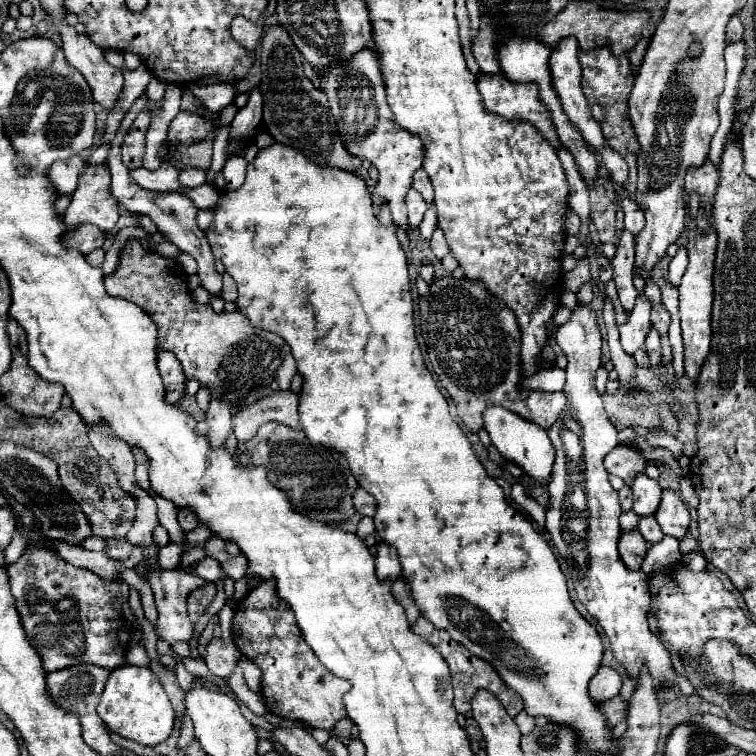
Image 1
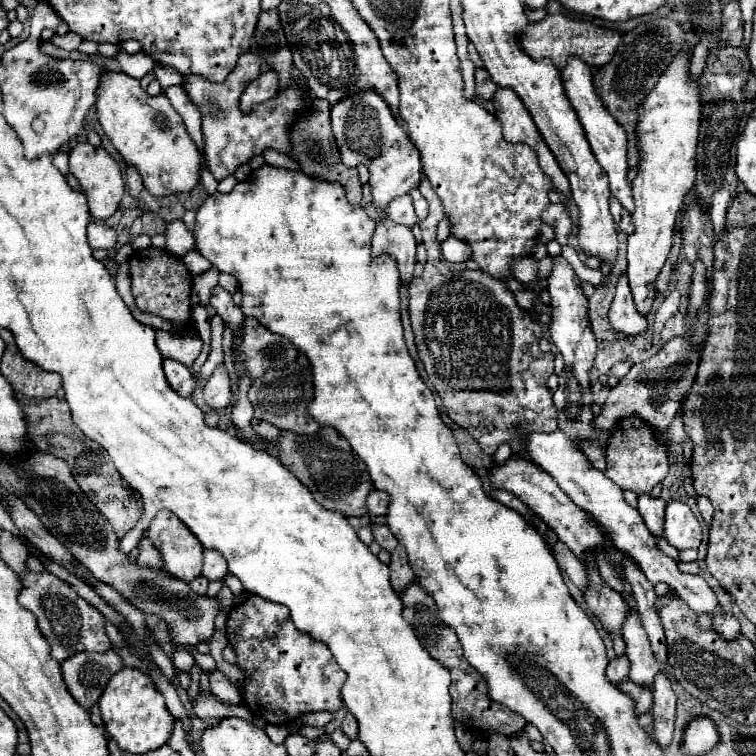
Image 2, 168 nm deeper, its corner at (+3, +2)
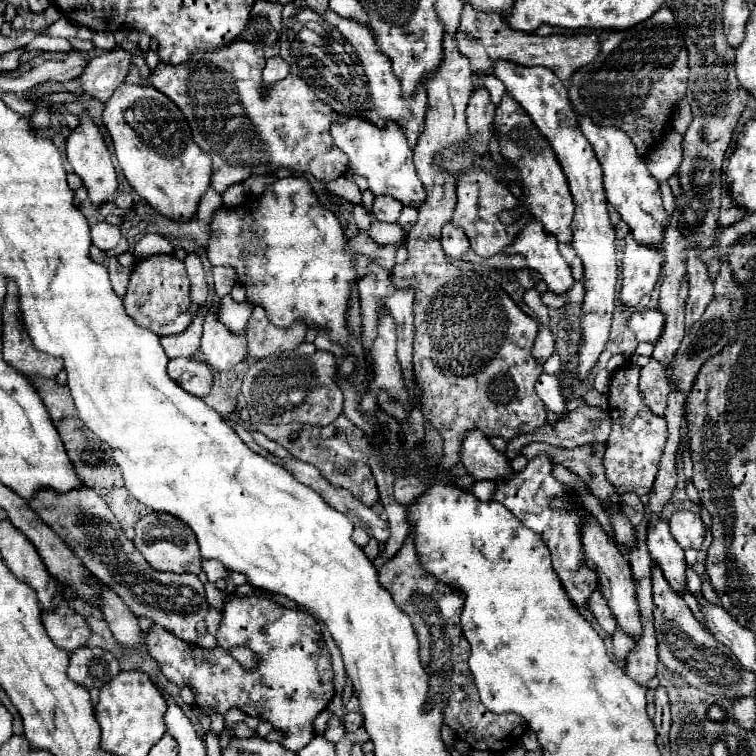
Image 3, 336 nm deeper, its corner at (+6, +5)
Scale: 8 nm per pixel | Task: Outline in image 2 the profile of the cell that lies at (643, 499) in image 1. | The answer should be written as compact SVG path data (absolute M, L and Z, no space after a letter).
M647 493L639 495L639 513L647 525L647 529L651 531L651 535L655 537L663 537L663 523L665 523L665 501L663 499L655 499Z

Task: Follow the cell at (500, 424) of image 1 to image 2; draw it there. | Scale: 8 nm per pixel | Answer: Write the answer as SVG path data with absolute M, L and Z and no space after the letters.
M555 429L553 433L531 433L527 453L529 453L529 457L535 465L539 465L545 473L549 473L559 483L559 487L573 499L573 503L577 507L585 509L601 525L603 533L609 537L613 547L619 553L633 559L635 565L645 573L645 577L653 585L667 583L695 613L709 613L713 617L713 631L723 641L735 641L741 635L739 619L735 619L733 615L727 615L723 611L723 607L719 605L713 589L705 583L705 579L701 579L697 575L681 573L677 569L677 563L671 557L667 557L665 553L659 551L659 547L655 543L655 537L645 527L639 511L633 509L631 505L627 505L627 501L623 499L621 487L617 487L601 471L597 471L561 429Z

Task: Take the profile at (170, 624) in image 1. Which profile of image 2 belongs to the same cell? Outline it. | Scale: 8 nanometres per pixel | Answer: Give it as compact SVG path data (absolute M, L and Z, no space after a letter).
M143 537L139 541L139 557L137 557L137 561L141 565L151 565L151 567L161 569L161 555L157 553L157 549L153 549L153 545L149 545L147 537Z

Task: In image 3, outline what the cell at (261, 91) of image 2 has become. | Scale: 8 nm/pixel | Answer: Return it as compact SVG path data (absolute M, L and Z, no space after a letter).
M274 56L266 62L266 68L262 72L262 86L270 88L274 82L280 82L286 76L288 76L288 64L280 56Z

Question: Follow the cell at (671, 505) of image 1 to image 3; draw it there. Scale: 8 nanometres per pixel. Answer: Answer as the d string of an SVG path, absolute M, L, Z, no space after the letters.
M676 510L670 518L670 532L682 550L700 548L704 542L704 522L696 512Z

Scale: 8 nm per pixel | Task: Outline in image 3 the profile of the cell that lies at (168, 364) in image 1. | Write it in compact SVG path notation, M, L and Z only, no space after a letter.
M176 358L168 362L170 378L186 392L204 398L212 386L212 370L194 358Z

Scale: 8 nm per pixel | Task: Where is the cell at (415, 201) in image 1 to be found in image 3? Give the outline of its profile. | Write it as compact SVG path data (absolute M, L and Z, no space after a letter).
M376 196L374 198L374 216L380 222L398 222L398 214L402 212L402 204L396 198L386 198L386 196Z

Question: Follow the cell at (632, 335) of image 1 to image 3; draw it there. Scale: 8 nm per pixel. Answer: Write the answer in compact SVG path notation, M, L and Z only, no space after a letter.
M628 234L624 240L626 240L626 248L622 260L620 300L628 300L630 306L636 306L640 304L642 296L654 290L660 278L664 252L662 248L636 242L632 234Z

